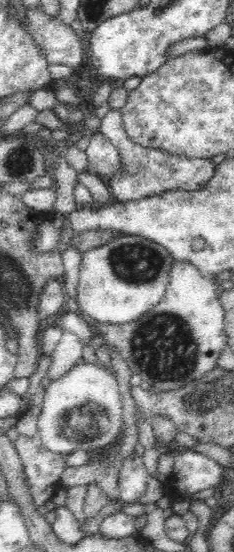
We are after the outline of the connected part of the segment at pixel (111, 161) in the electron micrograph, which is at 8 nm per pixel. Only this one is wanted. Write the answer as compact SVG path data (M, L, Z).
M100 131L93 132L85 154L88 164L97 170L95 174L98 176L111 178L115 172L119 172L121 166L119 149Z

